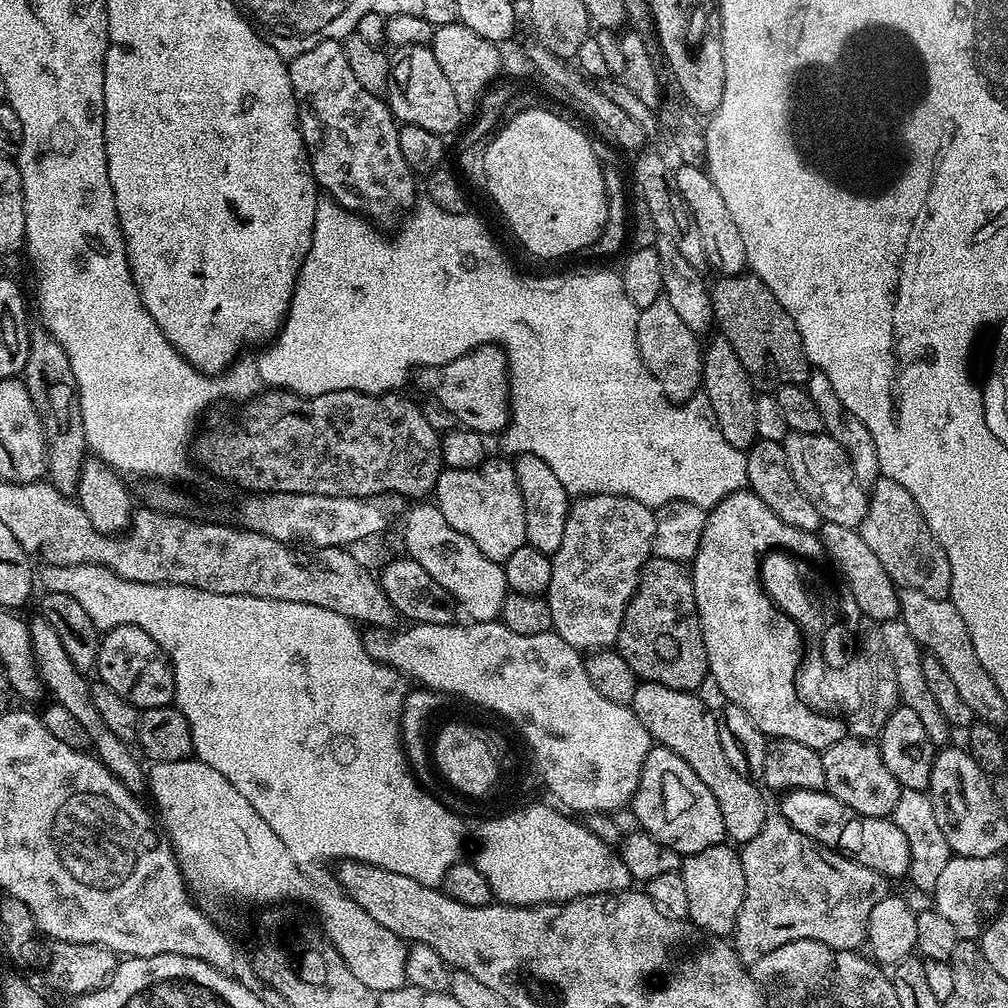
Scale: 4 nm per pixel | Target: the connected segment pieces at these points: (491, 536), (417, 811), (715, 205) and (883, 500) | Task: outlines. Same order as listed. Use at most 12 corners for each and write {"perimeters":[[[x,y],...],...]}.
{"perimeters":[[[511,459],[444,468],[439,519],[503,562],[528,542]],[[58,568],[158,642],[195,759],[293,864],[431,888],[464,824],[405,677],[302,602]],[[681,163],[682,194],[711,267],[745,271],[742,234],[703,167]],[[880,476],[858,531],[900,588],[939,600],[950,562],[914,498]]]}

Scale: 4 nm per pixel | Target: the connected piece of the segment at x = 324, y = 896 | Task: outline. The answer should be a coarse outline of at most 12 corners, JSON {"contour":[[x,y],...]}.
{"contour":[[343,891],[322,893],[324,935],[375,994],[404,987],[405,941]]}

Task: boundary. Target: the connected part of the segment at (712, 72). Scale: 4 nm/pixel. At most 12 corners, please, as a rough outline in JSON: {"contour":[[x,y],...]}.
{"contour":[[648,8],[660,52],[693,109],[720,105],[720,46],[696,52],[686,12]]}

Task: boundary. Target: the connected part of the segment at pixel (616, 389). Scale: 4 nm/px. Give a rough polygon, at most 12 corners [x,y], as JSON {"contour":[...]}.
{"contour":[[317,199],[269,389],[498,344],[512,454],[710,510],[747,455],[668,399],[615,271],[523,276],[468,210]]}

